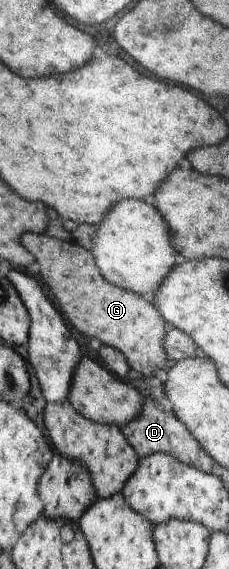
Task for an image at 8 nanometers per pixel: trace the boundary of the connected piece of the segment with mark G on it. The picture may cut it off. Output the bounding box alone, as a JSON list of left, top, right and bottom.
[20,232,168,376]

